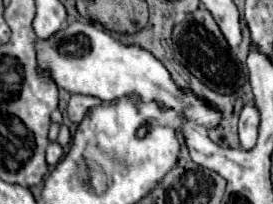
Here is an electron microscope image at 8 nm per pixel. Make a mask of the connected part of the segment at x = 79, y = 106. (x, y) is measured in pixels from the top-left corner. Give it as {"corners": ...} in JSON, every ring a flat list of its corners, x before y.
{"corners":[[71,95,69,105,67,105,67,117,69,117,69,121,79,123,79,121,83,119,83,115,85,115,91,107,95,107,95,105,99,105,99,103,101,103,99,99,89,97,89,95]]}

